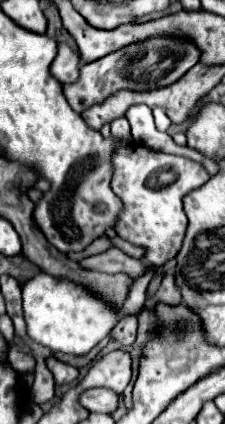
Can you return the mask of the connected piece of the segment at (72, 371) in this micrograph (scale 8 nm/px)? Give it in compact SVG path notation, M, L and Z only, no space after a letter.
M48 356L48 358L46 358L46 366L50 368L50 372L54 374L54 380L56 380L58 384L68 384L70 380L76 380L76 378L78 378L78 370L76 370L74 366L64 364L64 362L60 362L60 360L54 358L54 356Z

